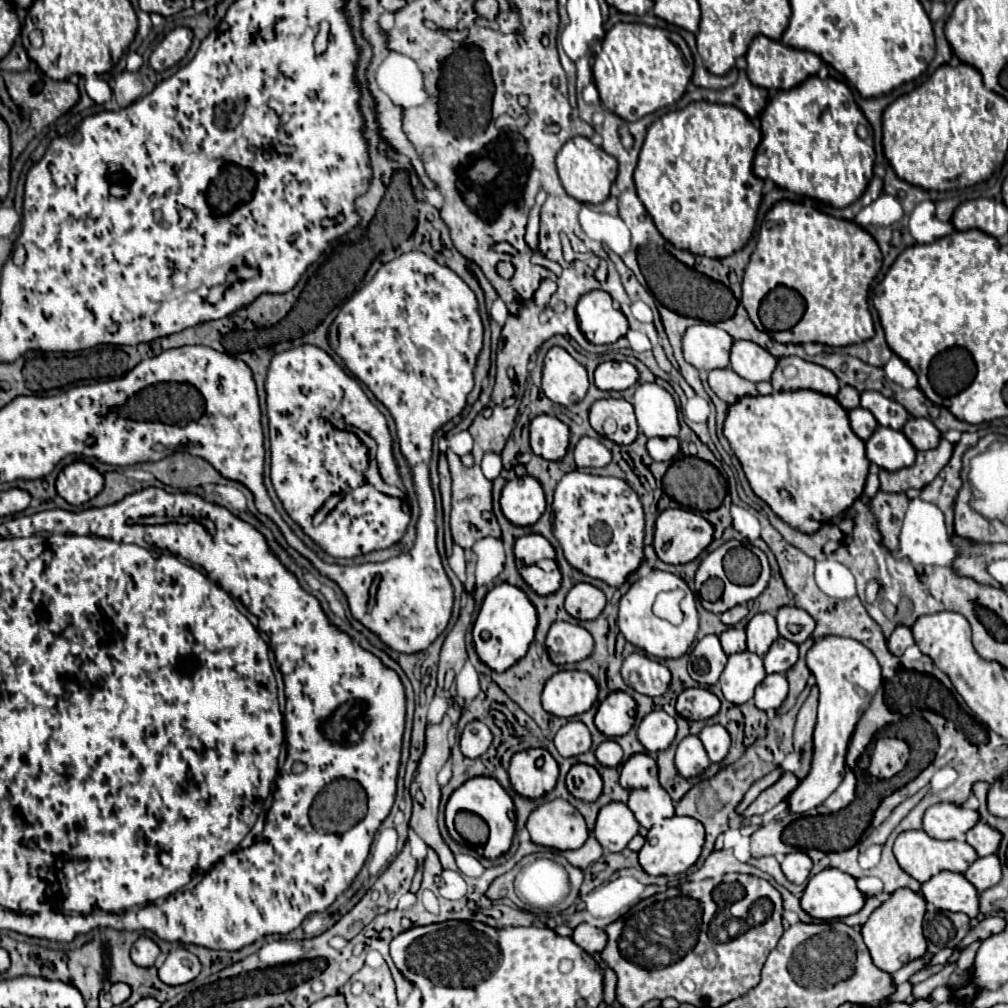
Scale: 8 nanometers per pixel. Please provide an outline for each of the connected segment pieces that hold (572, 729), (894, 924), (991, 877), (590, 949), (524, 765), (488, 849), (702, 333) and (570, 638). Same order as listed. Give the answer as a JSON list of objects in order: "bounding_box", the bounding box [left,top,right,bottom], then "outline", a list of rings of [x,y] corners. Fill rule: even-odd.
[{"bounding_box":[555,721,591,757],"outline":[[[569,721],[555,735],[555,747],[563,757],[577,757],[591,749],[589,729],[581,721]]]},{"bounding_box":[861,889,927,973],"outline":[[[897,889],[895,893],[891,893],[891,897],[879,909],[873,911],[873,915],[863,925],[861,935],[871,953],[873,963],[879,969],[883,969],[887,973],[895,973],[907,961],[917,959],[927,951],[927,941],[923,935],[925,911],[927,911],[925,897],[921,893],[915,893],[909,889]]]},{"bounding_box":[965,855,1003,891],"outline":[[[987,855],[979,857],[967,871],[965,877],[977,887],[977,891],[985,891],[989,887],[995,887],[1003,873],[1001,873],[1001,861],[999,855]]]},{"bounding_box":[571,923,607,955],"outline":[[[581,923],[579,927],[575,927],[571,939],[591,955],[593,953],[601,953],[605,949],[605,943],[607,943],[605,931],[599,929],[599,927],[593,927],[589,923]]]},{"bounding_box":[509,749,559,799],"outline":[[[527,749],[515,753],[509,767],[513,789],[527,799],[539,799],[555,787],[559,777],[557,761],[545,749]],[[543,759],[543,767],[535,767],[535,761]]]},{"bounding_box":[445,777,515,859],"outline":[[[473,777],[473,779],[465,781],[457,791],[453,791],[453,795],[449,797],[445,807],[445,824],[450,835],[459,835],[454,826],[457,811],[477,813],[489,825],[491,833],[489,833],[487,843],[475,849],[481,857],[485,857],[485,859],[497,859],[497,857],[501,857],[503,853],[509,851],[511,839],[513,839],[513,831],[515,831],[515,823],[509,819],[509,811],[513,811],[513,801],[505,793],[505,789],[493,777]]]},{"bounding_box":[683,323,733,369],"outline":[[[697,323],[683,335],[685,361],[695,369],[721,369],[729,365],[733,337],[715,323]]]},{"bounding_box":[545,621,593,663],"outline":[[[557,621],[549,629],[545,645],[553,663],[579,663],[591,655],[593,637],[581,625]]]}]

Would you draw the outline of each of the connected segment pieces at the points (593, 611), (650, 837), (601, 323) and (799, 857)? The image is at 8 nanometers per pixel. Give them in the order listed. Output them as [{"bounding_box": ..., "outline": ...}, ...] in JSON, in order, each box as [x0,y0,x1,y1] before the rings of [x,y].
[{"bounding_box":[565,583,605,621],"outline":[[[577,583],[565,599],[565,609],[569,611],[571,617],[575,617],[579,621],[597,619],[601,615],[603,607],[605,607],[603,591],[589,583]]]},{"bounding_box":[639,815,705,875],"outline":[[[675,815],[671,819],[655,823],[645,839],[645,845],[639,851],[639,863],[643,871],[649,875],[679,875],[687,871],[691,865],[695,865],[695,861],[699,859],[701,847],[705,843],[705,829],[693,817]]]},{"bounding_box":[577,291,629,345],"outline":[[[589,291],[583,295],[577,303],[577,319],[583,335],[593,345],[615,343],[629,329],[627,317],[613,307],[613,299],[605,291]]]},{"bounding_box":[781,851,813,885],"outline":[[[793,851],[793,853],[785,855],[785,859],[781,863],[781,869],[783,869],[785,877],[791,883],[797,883],[797,885],[801,885],[801,883],[805,883],[809,879],[811,867],[813,867],[813,861],[803,851]]]}]

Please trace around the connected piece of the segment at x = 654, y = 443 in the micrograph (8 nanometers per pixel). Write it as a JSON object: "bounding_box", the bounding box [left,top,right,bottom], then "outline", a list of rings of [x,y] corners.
{"bounding_box":[647,437,681,461],"outline":[[[653,437],[647,441],[647,451],[655,461],[673,461],[679,455],[681,447],[677,437]]]}

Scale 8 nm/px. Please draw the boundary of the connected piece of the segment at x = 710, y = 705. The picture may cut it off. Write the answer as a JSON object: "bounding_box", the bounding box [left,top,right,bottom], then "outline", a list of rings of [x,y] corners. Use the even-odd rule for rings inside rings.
{"bounding_box":[677,689,721,719],"outline":[[[685,689],[677,697],[677,713],[685,719],[711,719],[717,715],[721,703],[709,689]]]}

